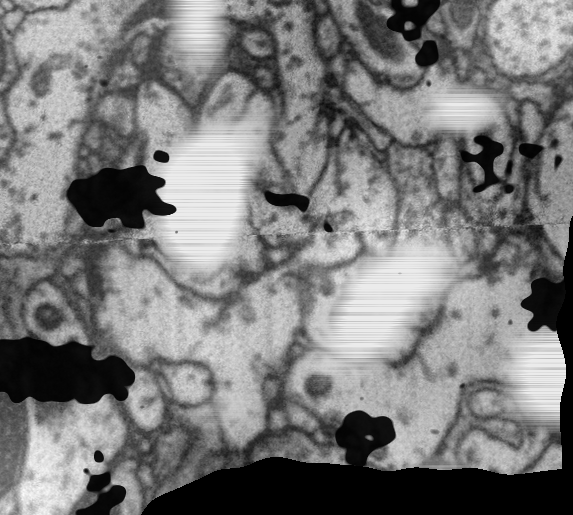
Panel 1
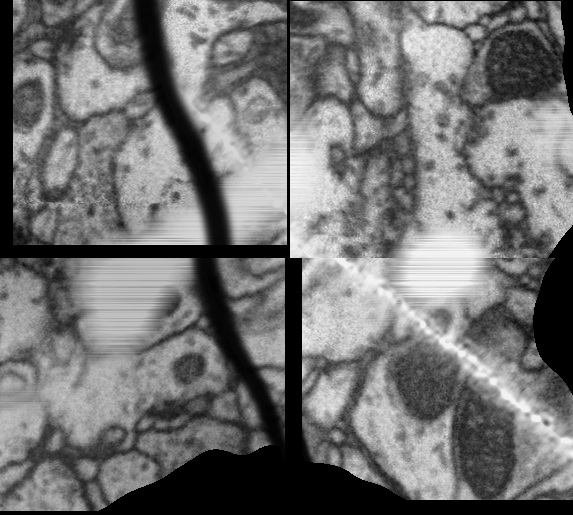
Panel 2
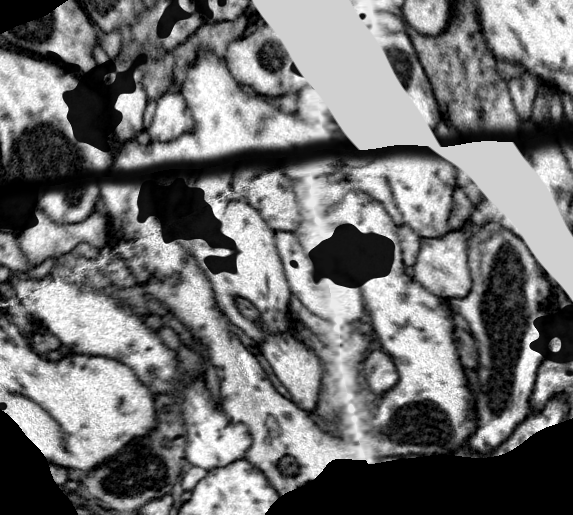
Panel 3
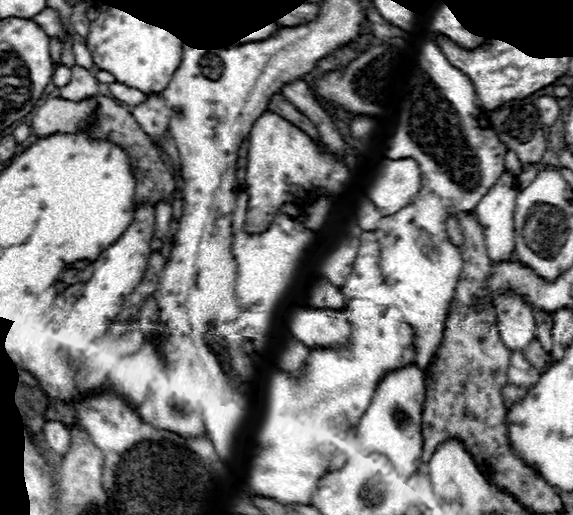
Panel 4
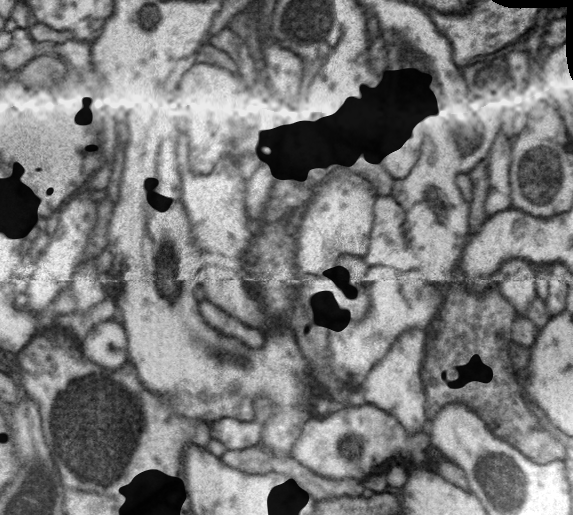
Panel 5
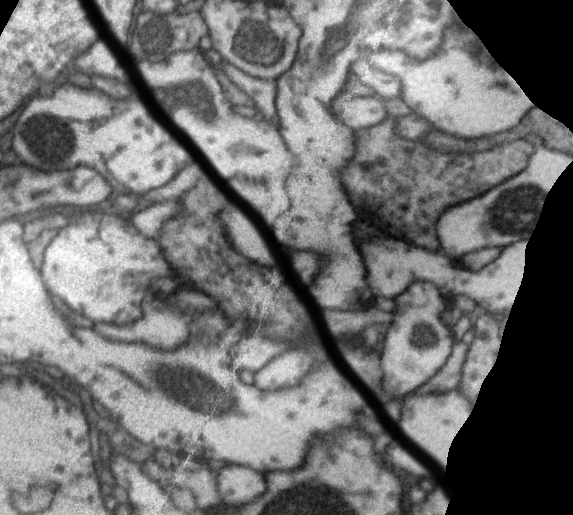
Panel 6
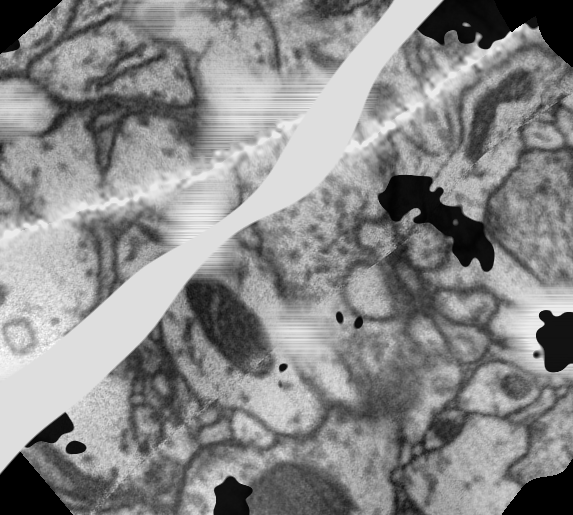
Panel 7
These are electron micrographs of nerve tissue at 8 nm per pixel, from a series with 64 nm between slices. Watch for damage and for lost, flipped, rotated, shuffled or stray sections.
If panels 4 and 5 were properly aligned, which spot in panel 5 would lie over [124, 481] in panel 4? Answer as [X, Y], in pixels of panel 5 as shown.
[62, 423]

